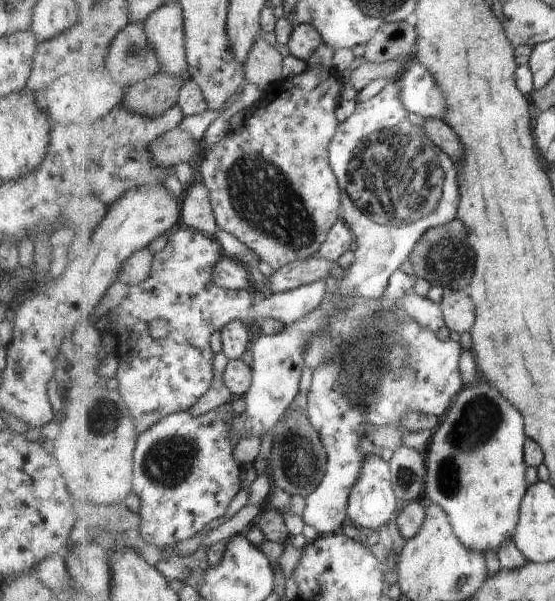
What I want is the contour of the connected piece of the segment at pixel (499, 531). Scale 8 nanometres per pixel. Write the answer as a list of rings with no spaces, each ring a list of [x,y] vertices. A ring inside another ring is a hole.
[[[487,379],[478,385],[467,386],[435,430],[434,437],[427,445],[429,468],[426,496],[433,504],[441,505],[448,511],[453,527],[461,543],[484,553],[500,552],[505,543],[515,537],[522,502],[528,494],[528,463],[526,462],[527,423],[519,409],[515,409],[505,395],[493,387]]]

